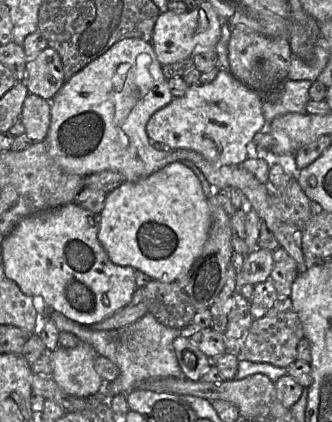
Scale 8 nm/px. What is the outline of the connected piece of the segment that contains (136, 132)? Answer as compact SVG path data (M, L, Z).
M138 38L120 40L71 76L50 100L50 125L45 139L49 154L62 169L69 173L87 177L95 172L112 170L122 174L126 181L132 182L145 178L172 162L191 161L202 171L215 190L229 190L233 187L240 189L261 221L273 231L280 247L295 260L299 269L307 268L300 243L301 230L293 228L279 218L270 203L267 185L262 184L251 172L240 165L221 165L211 162L193 150L161 148L160 145L151 142L146 132L147 122L157 110L169 104L173 98L152 44Z

